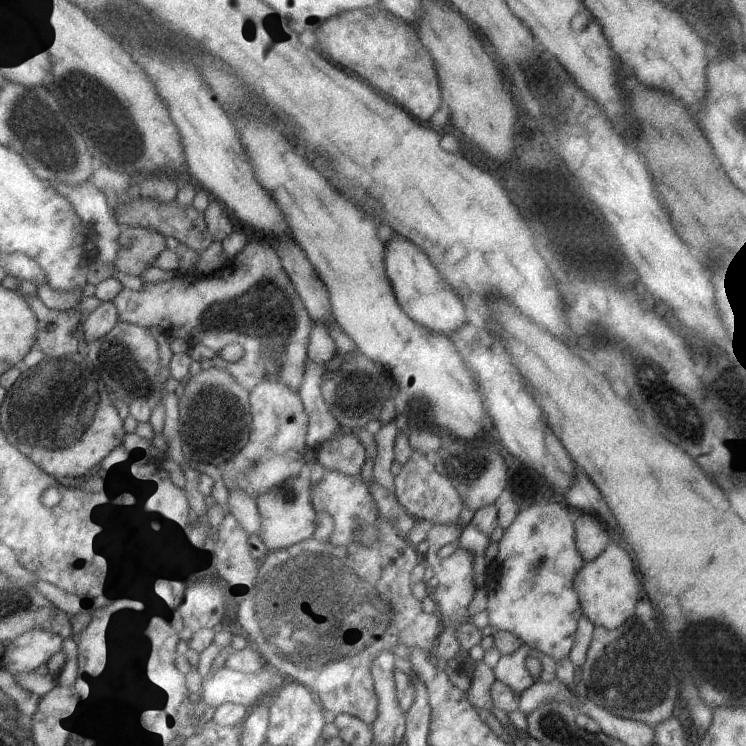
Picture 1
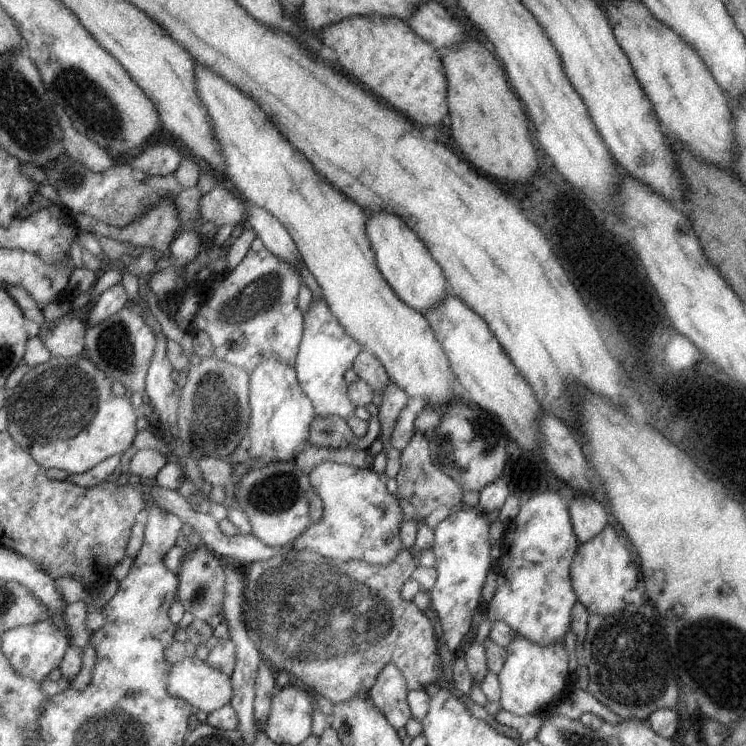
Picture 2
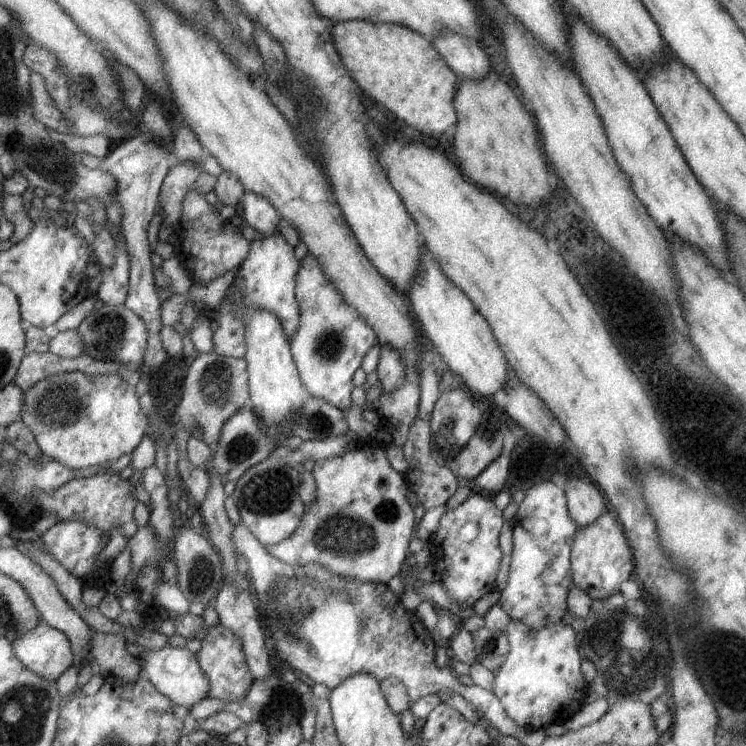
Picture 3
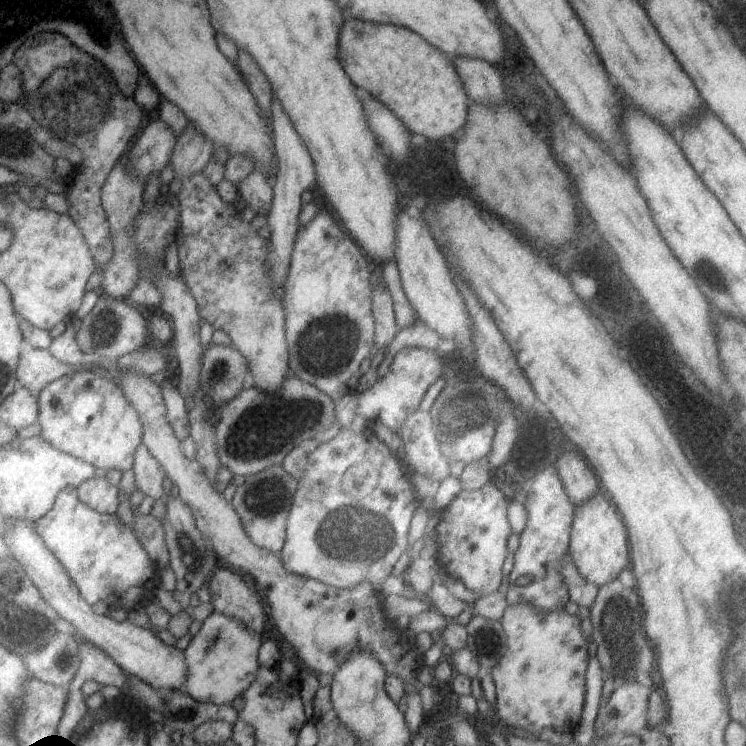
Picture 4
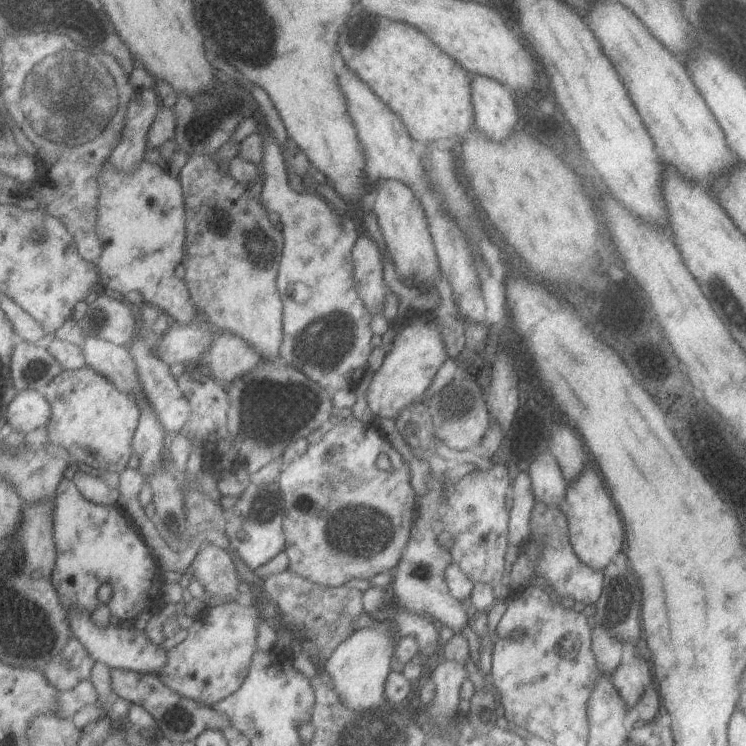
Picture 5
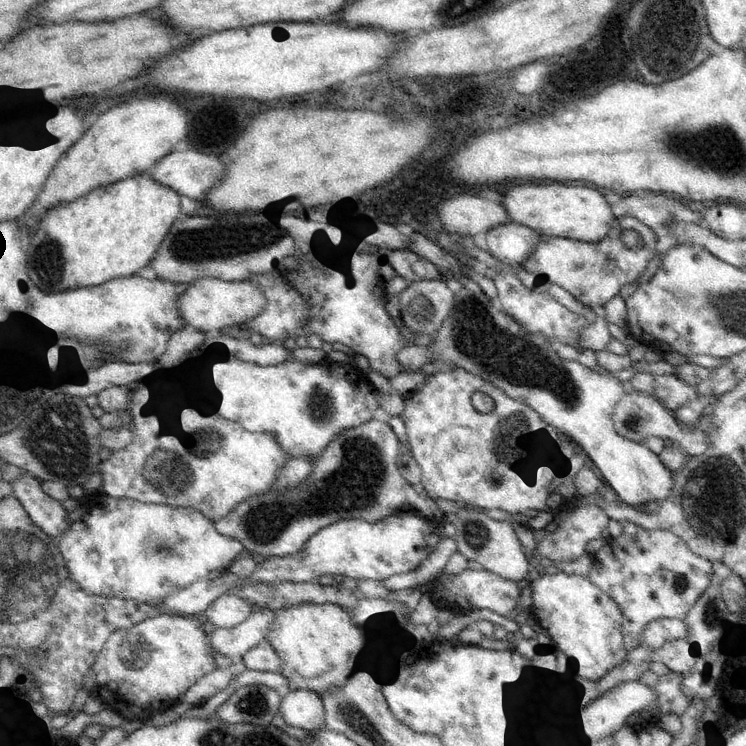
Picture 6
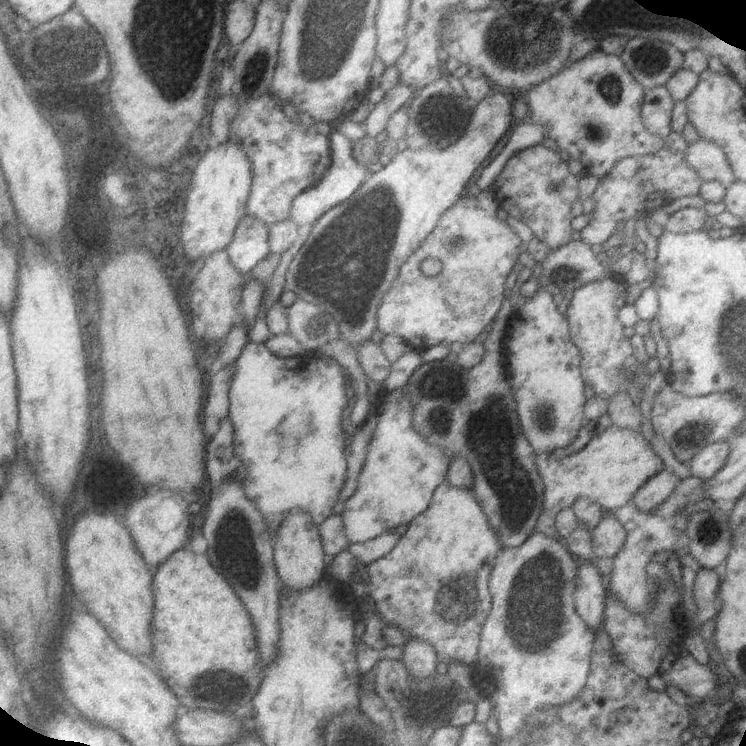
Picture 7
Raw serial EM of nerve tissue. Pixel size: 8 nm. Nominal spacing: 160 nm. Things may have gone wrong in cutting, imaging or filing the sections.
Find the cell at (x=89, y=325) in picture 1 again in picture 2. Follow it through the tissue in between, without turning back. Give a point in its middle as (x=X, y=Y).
(x=114, y=300)

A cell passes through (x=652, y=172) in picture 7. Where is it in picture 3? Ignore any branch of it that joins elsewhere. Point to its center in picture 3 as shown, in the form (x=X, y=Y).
(x=224, y=659)

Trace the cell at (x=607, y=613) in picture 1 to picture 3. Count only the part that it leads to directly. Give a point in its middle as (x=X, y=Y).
(x=601, y=559)

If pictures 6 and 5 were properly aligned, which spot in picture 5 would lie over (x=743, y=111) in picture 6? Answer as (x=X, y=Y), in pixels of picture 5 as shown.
(x=741, y=638)

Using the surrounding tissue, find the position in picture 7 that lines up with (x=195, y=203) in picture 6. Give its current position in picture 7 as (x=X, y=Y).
(x=191, y=539)

